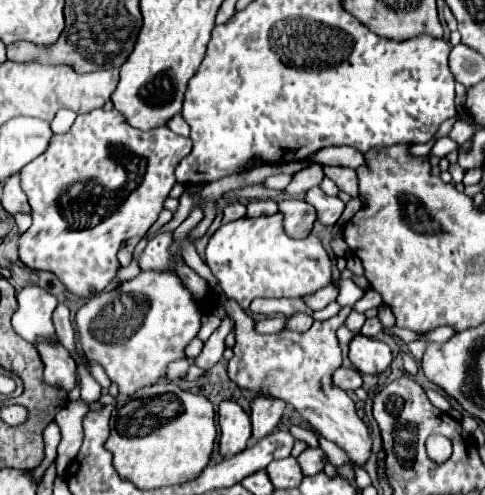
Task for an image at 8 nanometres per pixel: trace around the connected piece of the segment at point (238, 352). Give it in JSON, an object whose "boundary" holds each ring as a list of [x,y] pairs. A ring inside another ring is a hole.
{"boundary":[[[225,300],[225,304],[228,316],[235,320],[235,348],[229,360],[229,378],[241,388],[265,392],[291,404],[313,430],[343,448],[351,464],[363,468],[371,458],[371,434],[357,416],[355,404],[347,392],[331,384],[331,374],[341,366],[341,348],[335,332],[345,322],[351,308],[341,308],[337,316],[315,322],[307,332],[281,330],[275,334],[259,334],[255,320],[245,314],[237,302]]]}

